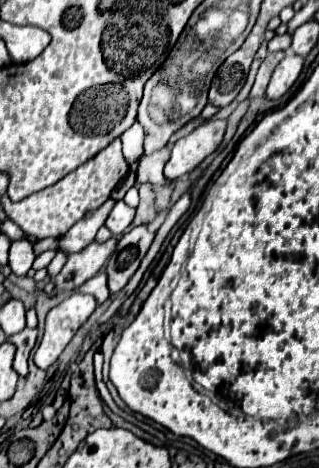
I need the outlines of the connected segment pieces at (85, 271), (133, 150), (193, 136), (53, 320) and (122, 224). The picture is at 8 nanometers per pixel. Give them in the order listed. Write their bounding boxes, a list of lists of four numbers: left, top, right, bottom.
[[55,237,117,291],[121,123,143,163],[165,121,227,179],[33,293,97,369],[105,201,135,235]]

